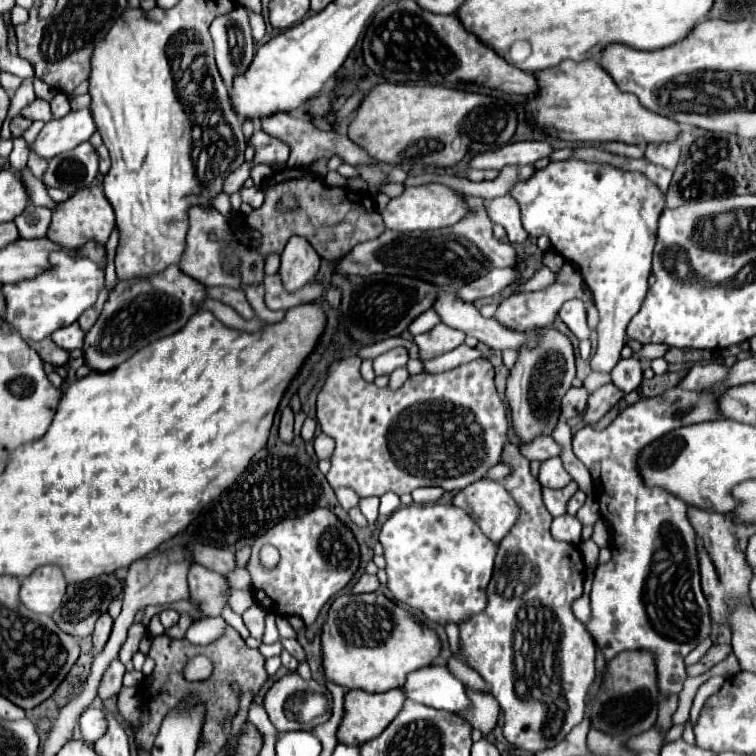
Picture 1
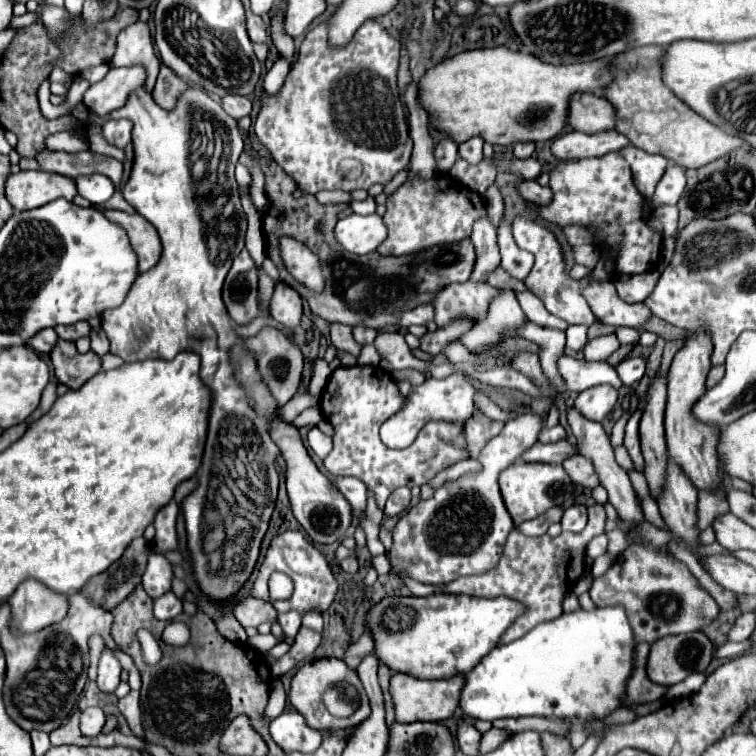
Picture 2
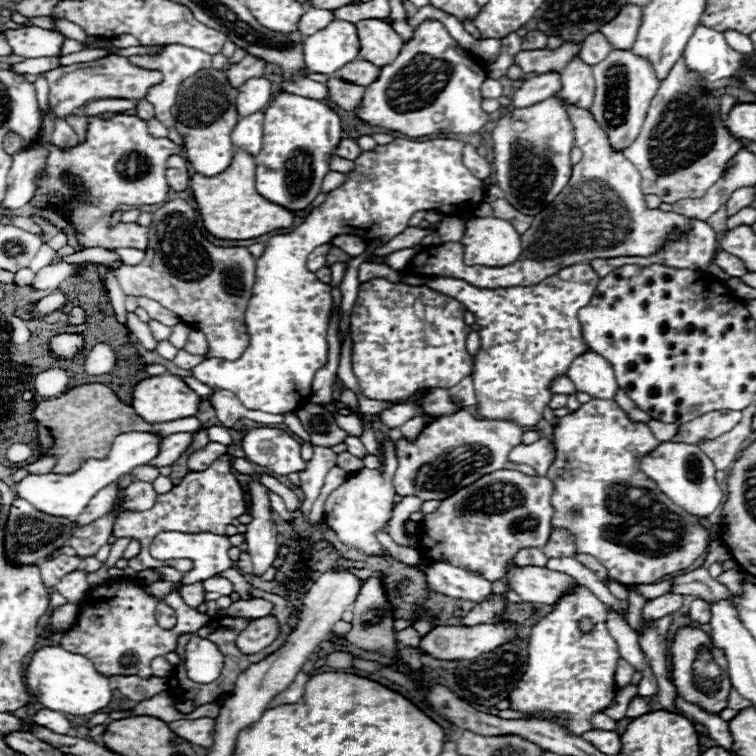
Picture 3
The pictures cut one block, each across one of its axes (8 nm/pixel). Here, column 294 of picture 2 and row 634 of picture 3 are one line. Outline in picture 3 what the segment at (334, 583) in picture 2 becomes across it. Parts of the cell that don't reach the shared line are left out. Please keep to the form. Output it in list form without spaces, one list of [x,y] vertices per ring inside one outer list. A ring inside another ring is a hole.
[[[578,586],[572,594],[564,596],[554,610],[532,628],[528,666],[524,678],[508,696],[510,708],[520,712],[564,712],[568,714],[568,724],[560,726],[564,726],[572,736],[582,736],[592,730],[594,726],[590,724],[590,718],[604,712],[618,692],[614,674],[620,650],[616,640],[606,630],[606,618],[606,606],[588,588]],[[582,618],[590,618],[594,622],[592,632],[580,632],[578,622]]]

